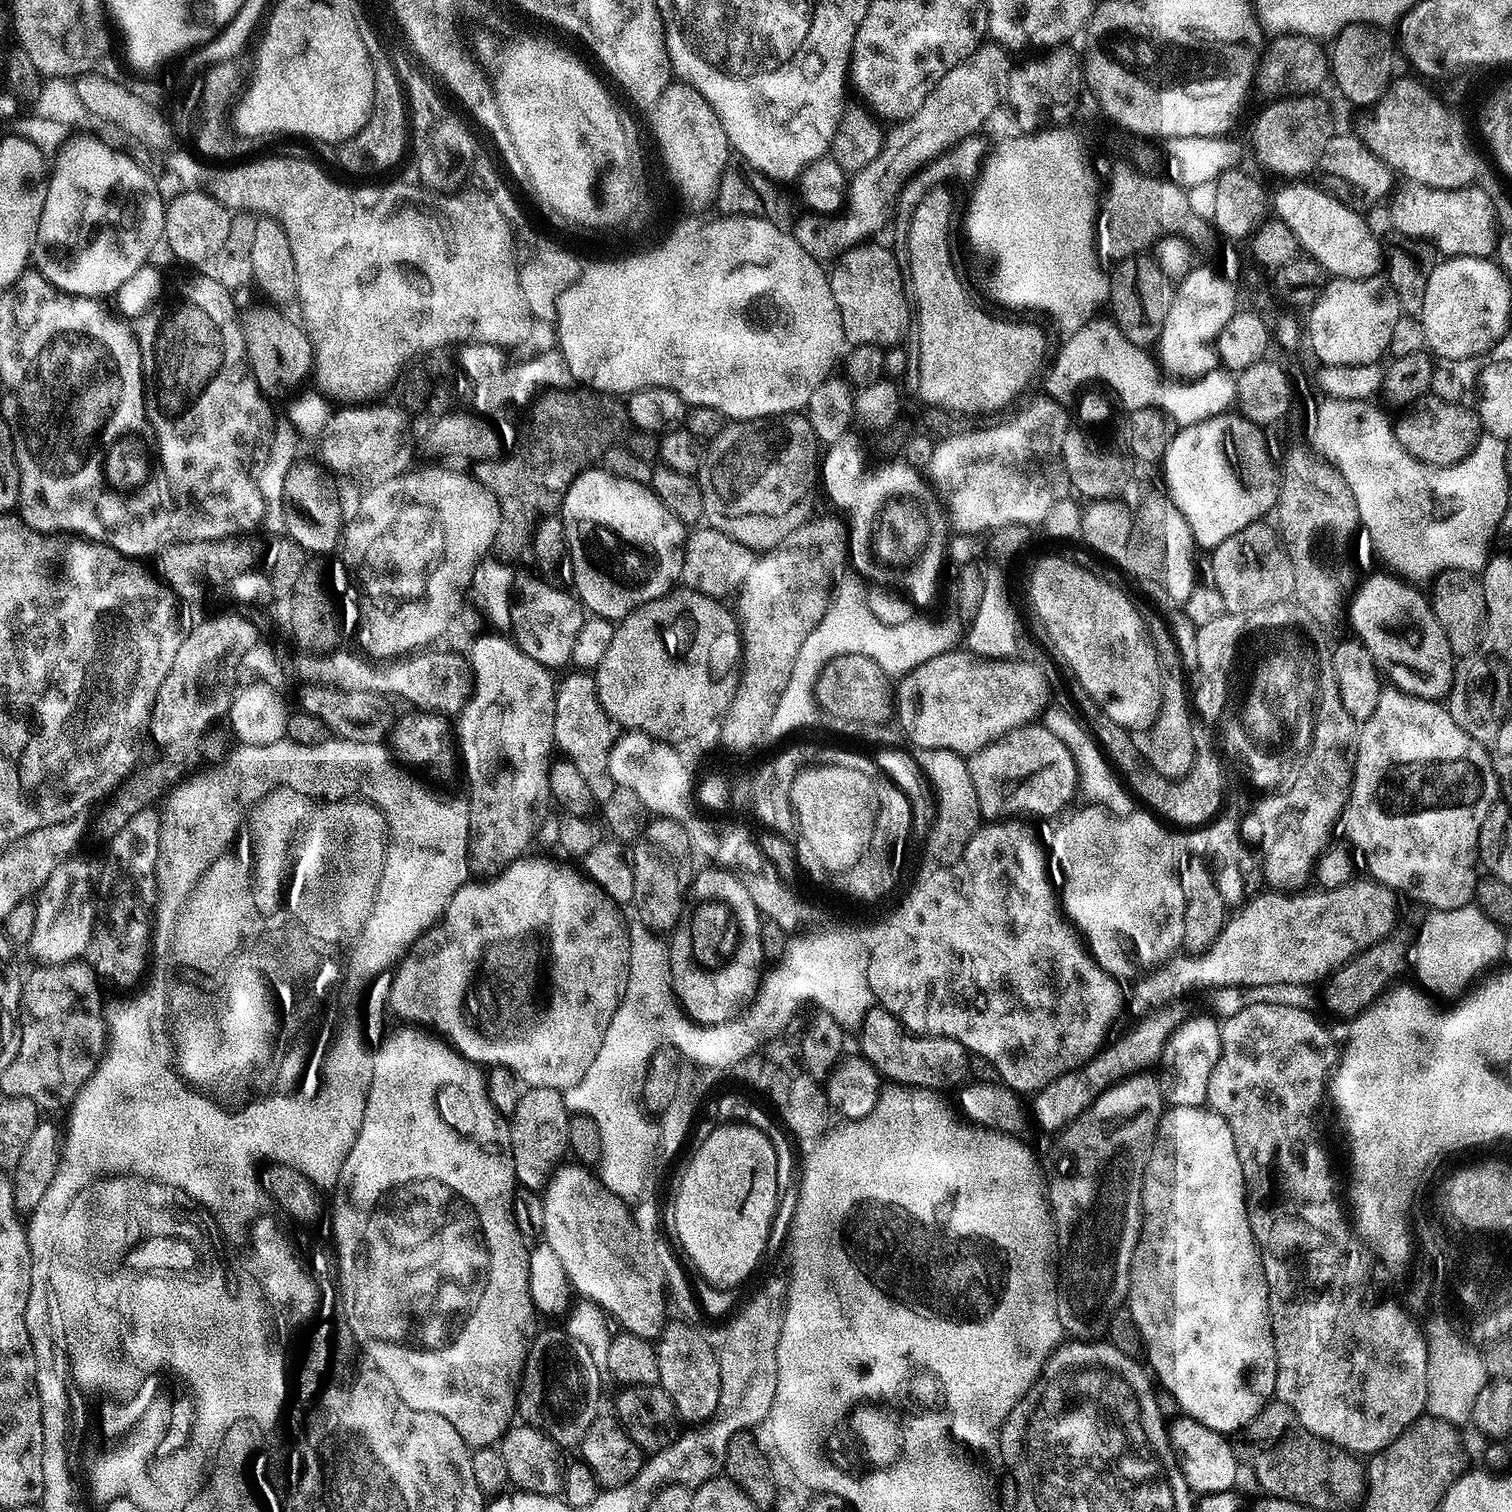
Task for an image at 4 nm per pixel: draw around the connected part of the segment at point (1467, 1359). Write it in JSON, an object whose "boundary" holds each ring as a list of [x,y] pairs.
{"boundary":[[[1433,1318],[1426,1324],[1428,1341],[1428,1407],[1427,1415],[1452,1423],[1463,1420],[1468,1410],[1474,1408],[1478,1394],[1482,1394],[1490,1377],[1484,1365],[1483,1355],[1474,1350],[1471,1343],[1459,1340],[1445,1318]]]}

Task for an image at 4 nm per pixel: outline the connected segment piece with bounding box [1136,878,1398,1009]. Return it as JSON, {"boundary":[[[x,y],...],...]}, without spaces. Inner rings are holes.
{"boundary":[[[1371,878],[1353,879],[1351,882],[1342,885],[1340,888],[1334,888],[1328,891],[1320,891],[1314,896],[1300,896],[1304,894],[1283,894],[1278,890],[1264,890],[1261,896],[1256,896],[1247,901],[1235,914],[1227,917],[1224,929],[1218,934],[1218,938],[1213,944],[1205,951],[1196,955],[1192,954],[1177,954],[1164,961],[1163,964],[1153,967],[1149,976],[1144,976],[1136,984],[1136,996],[1142,1003],[1148,1004],[1149,1009],[1163,1008],[1169,1002],[1175,1001],[1176,996],[1184,996],[1192,987],[1196,988],[1225,988],[1231,990],[1237,986],[1246,988],[1257,988],[1258,986],[1270,986],[1271,984],[1303,984],[1305,986],[1315,985],[1315,980],[1323,981],[1325,978],[1331,977],[1332,973],[1337,972],[1343,964],[1348,964],[1351,960],[1359,955],[1360,952],[1366,951],[1367,948],[1380,943],[1380,941],[1391,936],[1396,924],[1396,900],[1398,900],[1397,893],[1392,889],[1387,888],[1385,884],[1377,884]]]}

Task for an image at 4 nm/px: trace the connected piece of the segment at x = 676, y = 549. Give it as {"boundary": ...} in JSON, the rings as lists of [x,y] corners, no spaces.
{"boundary":[[[593,466],[574,478],[570,490],[566,490],[566,498],[558,509],[558,515],[564,521],[568,539],[570,568],[572,564],[571,587],[591,615],[619,622],[638,606],[654,602],[677,587],[684,561],[686,526],[674,518],[666,506],[662,506],[649,485],[626,482],[626,478],[612,476]]]}

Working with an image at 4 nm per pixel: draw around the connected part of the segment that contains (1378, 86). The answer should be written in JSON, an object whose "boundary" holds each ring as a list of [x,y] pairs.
{"boundary":[[[1351,24],[1334,37],[1330,44],[1330,76],[1336,88],[1352,104],[1377,104],[1394,79],[1392,44],[1387,31],[1370,24]]]}

